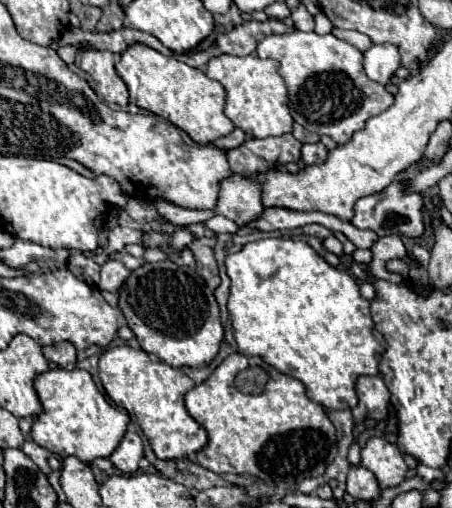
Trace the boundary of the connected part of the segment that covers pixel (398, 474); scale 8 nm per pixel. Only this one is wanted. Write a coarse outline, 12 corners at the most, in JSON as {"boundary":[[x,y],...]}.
{"boundary":[[382,436],[368,438],[362,466],[380,490],[408,474],[400,450]]}

